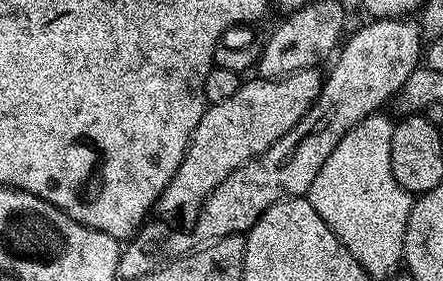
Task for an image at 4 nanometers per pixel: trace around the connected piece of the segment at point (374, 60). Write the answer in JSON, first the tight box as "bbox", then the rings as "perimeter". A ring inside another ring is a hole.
{"bbox":[165,19,422,255],"perimeter":[[[373,19],[358,33],[350,32],[336,54],[333,70],[321,82],[319,95],[307,115],[283,135],[267,151],[253,157],[245,165],[228,173],[200,202],[201,214],[190,233],[173,233],[165,241],[169,255],[184,255],[202,243],[221,237],[244,235],[271,207],[292,197],[305,197],[319,167],[327,163],[327,155],[339,147],[343,135],[365,117],[372,117],[383,101],[392,98],[401,84],[412,75],[422,60],[421,37],[416,24],[409,19]]]}

